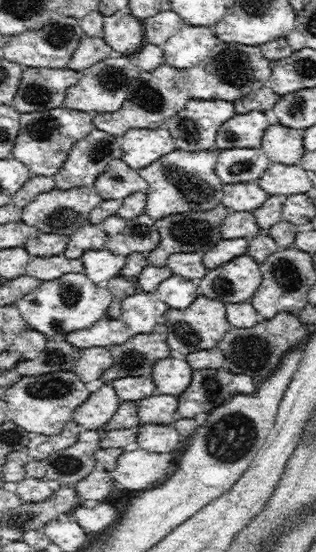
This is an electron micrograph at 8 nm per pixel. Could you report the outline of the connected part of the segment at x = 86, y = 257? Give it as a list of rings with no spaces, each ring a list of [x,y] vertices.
[[[108,249],[88,250],[82,255],[84,272],[94,283],[103,285],[110,278],[120,275],[127,256],[116,255]]]

